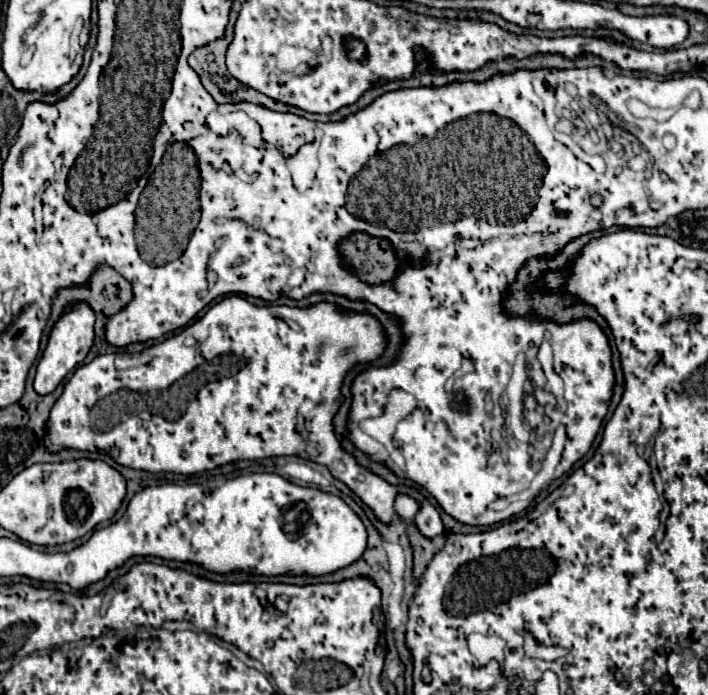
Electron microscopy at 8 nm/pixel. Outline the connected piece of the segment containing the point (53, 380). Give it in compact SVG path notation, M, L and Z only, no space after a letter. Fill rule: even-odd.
M79 301L79 305L71 305L71 309L67 309L67 313L63 313L57 319L57 323L49 333L49 343L43 351L43 357L37 365L37 375L33 385L39 395L51 393L63 381L63 377L85 359L85 355L93 345L93 323L95 323L95 313L89 305L83 305L83 301Z

